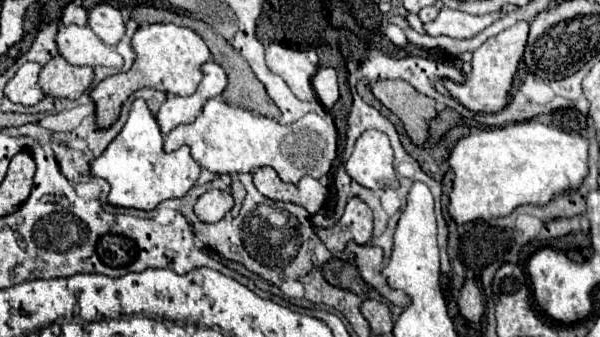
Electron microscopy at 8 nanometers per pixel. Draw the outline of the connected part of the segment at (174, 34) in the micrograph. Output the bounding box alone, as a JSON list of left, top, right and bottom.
[91,24,211,128]

